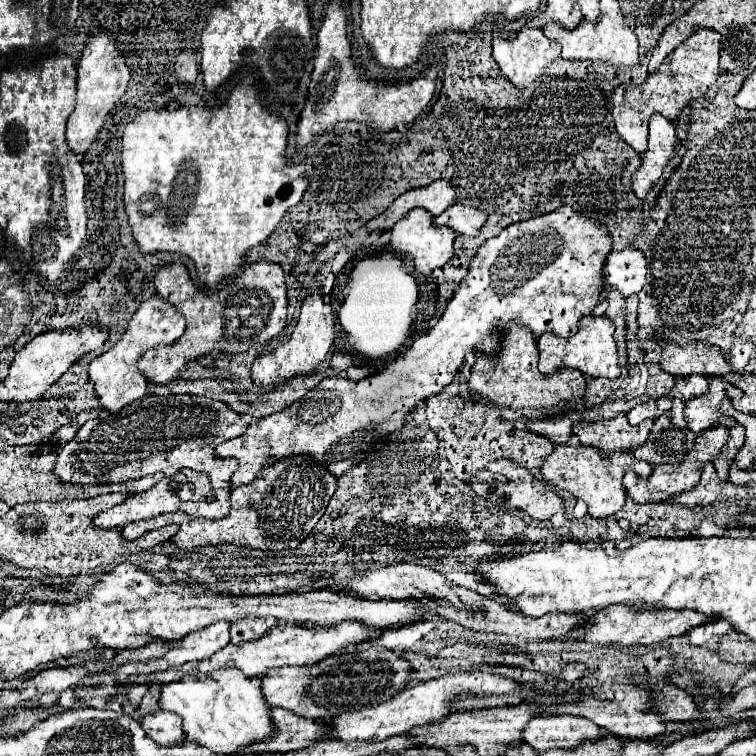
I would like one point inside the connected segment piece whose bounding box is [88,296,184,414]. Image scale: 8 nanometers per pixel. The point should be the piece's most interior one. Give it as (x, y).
(115, 375)

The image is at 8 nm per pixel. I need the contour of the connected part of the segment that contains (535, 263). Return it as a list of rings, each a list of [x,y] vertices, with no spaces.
[[[570,206],[504,228],[470,258],[468,272],[456,286],[440,322],[384,370],[358,382],[346,378],[322,380],[292,406],[260,418],[244,434],[218,444],[214,448],[218,458],[238,460],[230,486],[250,484],[262,468],[288,456],[306,456],[306,450],[324,450],[324,428],[344,428],[344,422],[348,428],[350,422],[352,432],[380,432],[382,428],[382,432],[386,430],[390,434],[400,430],[406,414],[418,402],[440,394],[456,378],[468,352],[498,358],[504,338],[500,322],[522,324],[536,340],[546,332],[570,338],[576,334],[578,320],[592,314],[600,302],[604,260],[610,250],[612,242],[606,226],[576,214]]]

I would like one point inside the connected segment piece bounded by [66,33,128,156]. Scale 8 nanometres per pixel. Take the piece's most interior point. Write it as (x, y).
(102, 79)

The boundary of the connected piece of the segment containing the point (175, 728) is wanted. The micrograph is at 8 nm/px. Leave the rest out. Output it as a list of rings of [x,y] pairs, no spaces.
[[[154,712],[150,716],[144,716],[140,724],[158,746],[180,746],[186,740],[182,720],[174,712]]]

